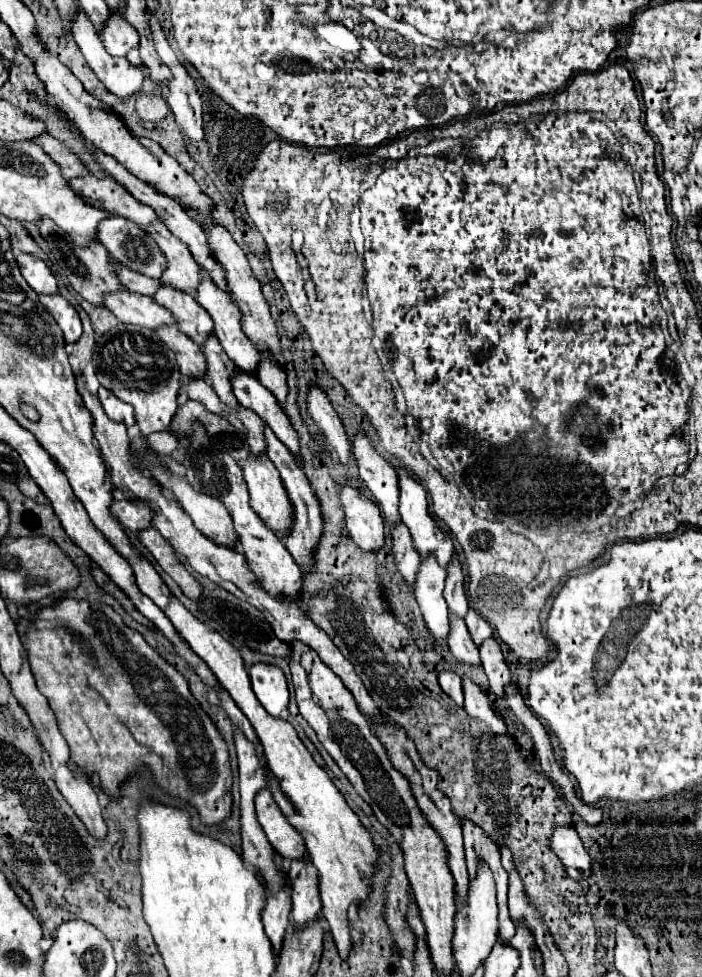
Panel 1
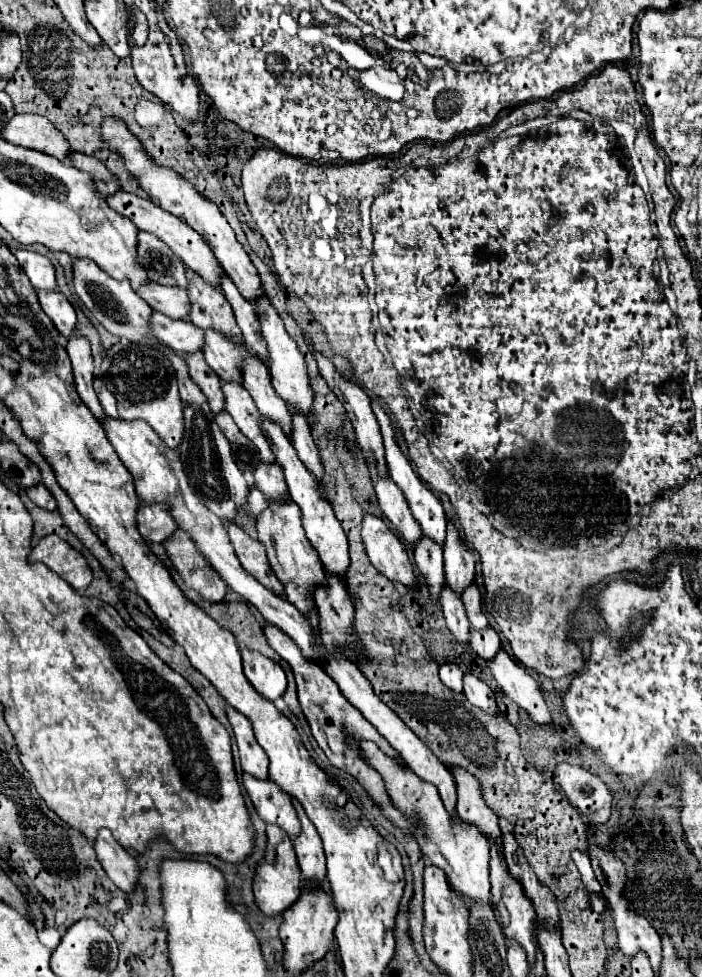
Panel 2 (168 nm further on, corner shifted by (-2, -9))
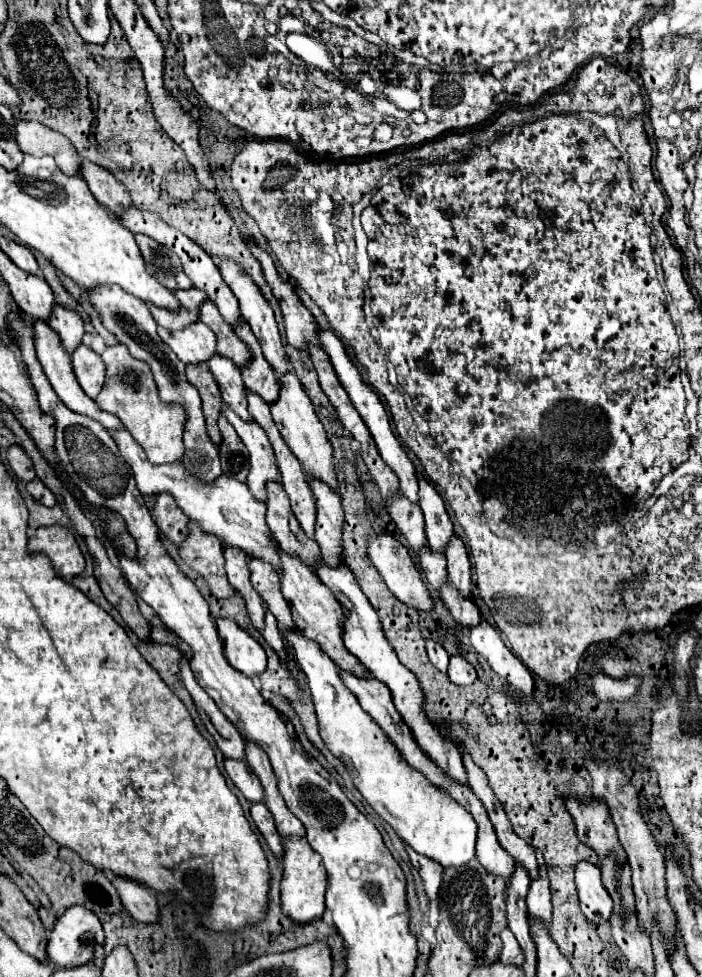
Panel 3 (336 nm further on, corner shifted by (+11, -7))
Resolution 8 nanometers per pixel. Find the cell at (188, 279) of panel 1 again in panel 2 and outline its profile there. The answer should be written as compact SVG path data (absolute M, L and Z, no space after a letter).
M186 268L186 278L190 278L190 322L198 328L212 328L226 336L242 336L224 294L190 268Z

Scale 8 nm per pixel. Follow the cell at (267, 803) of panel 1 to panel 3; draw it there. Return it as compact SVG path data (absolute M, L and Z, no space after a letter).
M225 760L225 770L249 802L263 802L263 786L245 760Z

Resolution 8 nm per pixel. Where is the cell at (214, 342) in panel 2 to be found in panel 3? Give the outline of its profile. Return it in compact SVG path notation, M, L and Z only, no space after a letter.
M215 354L207 364L221 388L223 402L233 408L233 412L237 412L237 416L241 416L243 420L253 420L247 412L247 388L241 380L241 370L231 360L219 354Z

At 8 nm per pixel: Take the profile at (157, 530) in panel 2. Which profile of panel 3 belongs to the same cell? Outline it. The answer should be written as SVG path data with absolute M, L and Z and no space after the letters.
M159 494L151 514L153 514L155 524L167 534L167 538L171 542L181 544L181 540L185 540L185 536L189 534L189 528L187 528L189 516L185 516L185 512L181 512L181 508L173 500L173 496Z

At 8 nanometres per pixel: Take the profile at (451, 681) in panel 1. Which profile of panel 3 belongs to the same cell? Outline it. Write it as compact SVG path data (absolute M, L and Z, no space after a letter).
M427 640L427 654L429 660L433 662L433 666L441 672L447 672L447 664L449 664L449 654L447 650L437 642L437 640Z

